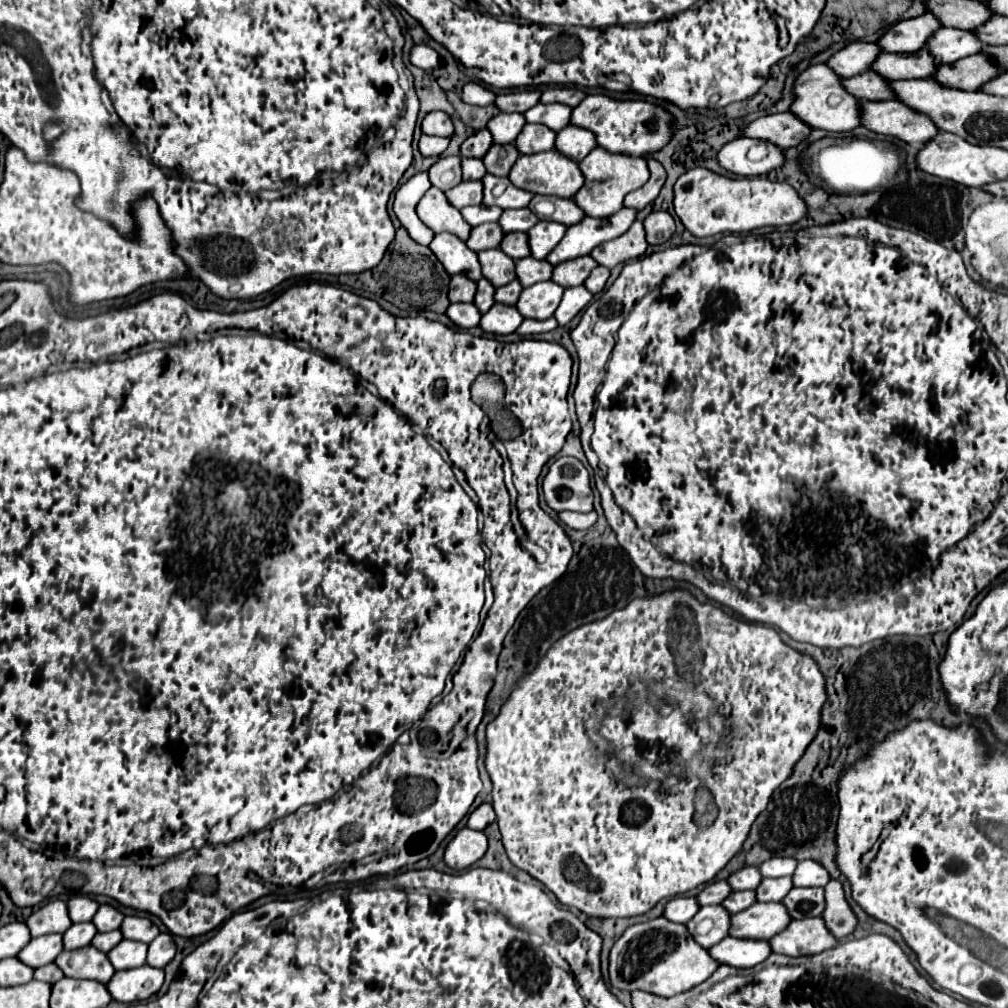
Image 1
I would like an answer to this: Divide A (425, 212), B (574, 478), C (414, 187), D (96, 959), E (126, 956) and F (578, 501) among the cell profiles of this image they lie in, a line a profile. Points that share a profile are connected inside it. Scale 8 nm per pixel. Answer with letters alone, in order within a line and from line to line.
A
B F
C
D
E

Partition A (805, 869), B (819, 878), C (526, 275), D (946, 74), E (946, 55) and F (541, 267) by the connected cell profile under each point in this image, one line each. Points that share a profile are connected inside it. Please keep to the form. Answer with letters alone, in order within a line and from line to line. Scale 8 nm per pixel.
A B
C F
D
E

